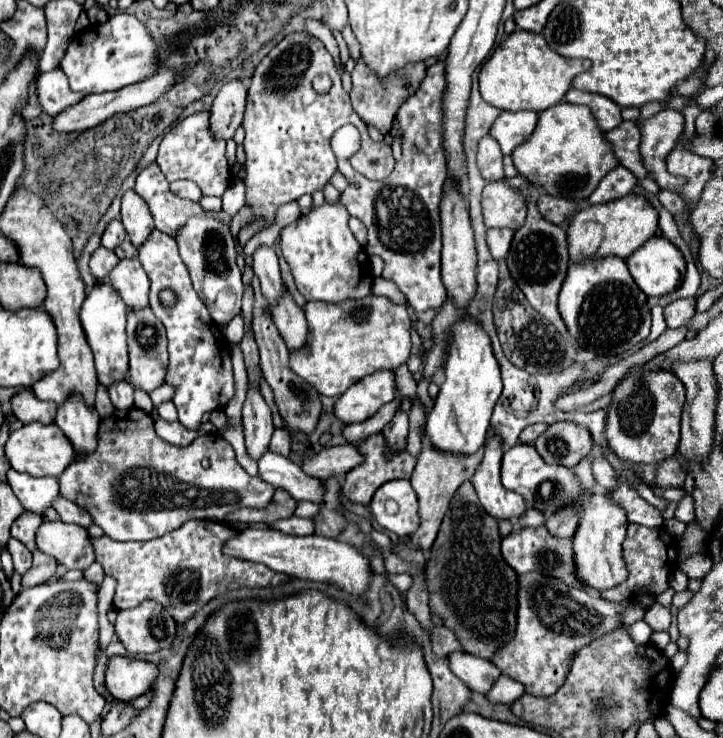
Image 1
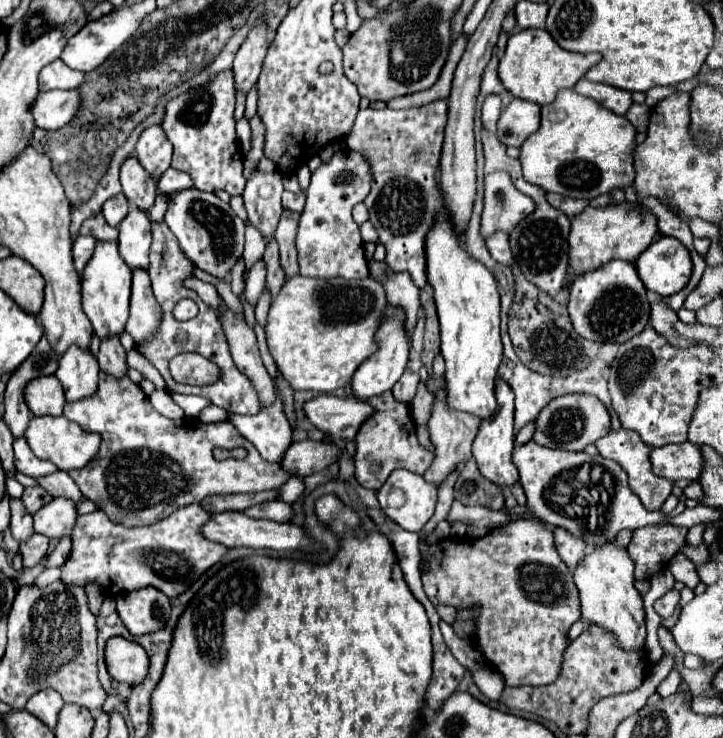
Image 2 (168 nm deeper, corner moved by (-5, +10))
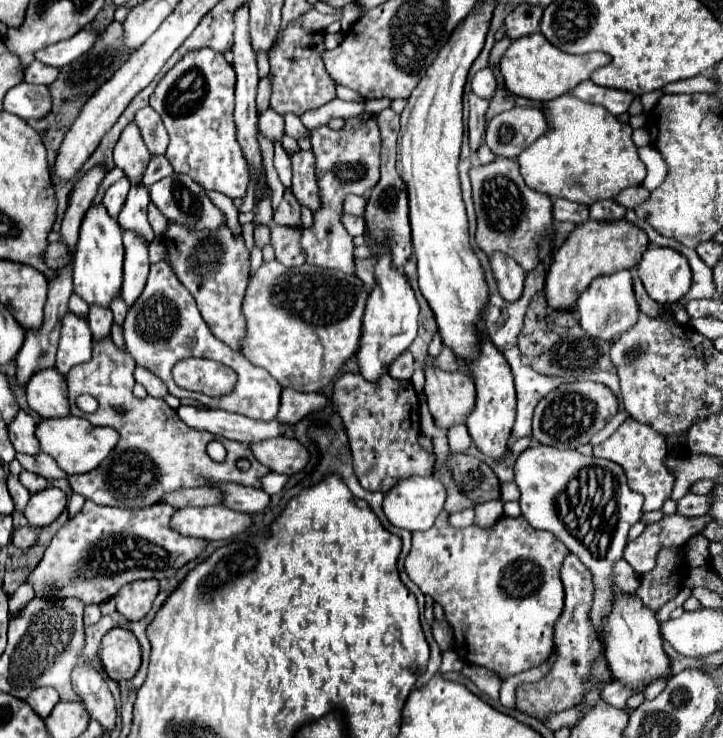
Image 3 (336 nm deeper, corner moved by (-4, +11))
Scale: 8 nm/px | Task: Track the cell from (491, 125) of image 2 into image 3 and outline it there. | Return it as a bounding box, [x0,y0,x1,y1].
[471,67,497,101]

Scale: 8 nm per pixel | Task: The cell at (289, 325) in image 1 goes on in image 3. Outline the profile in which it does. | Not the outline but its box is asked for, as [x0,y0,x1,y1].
[275,191,301,229]

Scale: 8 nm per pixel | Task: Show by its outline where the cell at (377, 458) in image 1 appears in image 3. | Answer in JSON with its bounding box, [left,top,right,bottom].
[331,373,435,493]

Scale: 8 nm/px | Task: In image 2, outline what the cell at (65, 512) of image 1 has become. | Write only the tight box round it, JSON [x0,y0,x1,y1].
[36,470,82,502]

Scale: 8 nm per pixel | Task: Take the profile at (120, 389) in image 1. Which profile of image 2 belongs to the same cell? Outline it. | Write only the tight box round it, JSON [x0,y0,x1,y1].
[98,336,128,378]

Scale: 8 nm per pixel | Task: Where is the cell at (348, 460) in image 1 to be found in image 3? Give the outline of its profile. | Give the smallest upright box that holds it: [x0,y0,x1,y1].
[251,437,309,475]

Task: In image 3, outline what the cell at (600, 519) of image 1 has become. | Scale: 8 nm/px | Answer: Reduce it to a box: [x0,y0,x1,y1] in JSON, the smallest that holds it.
[603,587,669,687]

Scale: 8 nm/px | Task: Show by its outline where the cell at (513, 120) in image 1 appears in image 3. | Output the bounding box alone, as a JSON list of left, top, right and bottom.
[487,107,547,157]

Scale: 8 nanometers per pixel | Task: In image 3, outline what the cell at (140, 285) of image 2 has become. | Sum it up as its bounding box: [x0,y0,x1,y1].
[121,231,149,305]

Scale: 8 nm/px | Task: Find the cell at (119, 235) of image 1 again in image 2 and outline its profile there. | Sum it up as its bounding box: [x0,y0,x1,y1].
[102,192,130,226]

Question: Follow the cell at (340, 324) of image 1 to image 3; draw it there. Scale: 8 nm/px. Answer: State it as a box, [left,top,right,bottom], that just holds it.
[243,261,369,393]

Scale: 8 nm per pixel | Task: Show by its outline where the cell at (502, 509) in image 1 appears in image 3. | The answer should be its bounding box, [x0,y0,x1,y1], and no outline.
[465,337,515,459]

